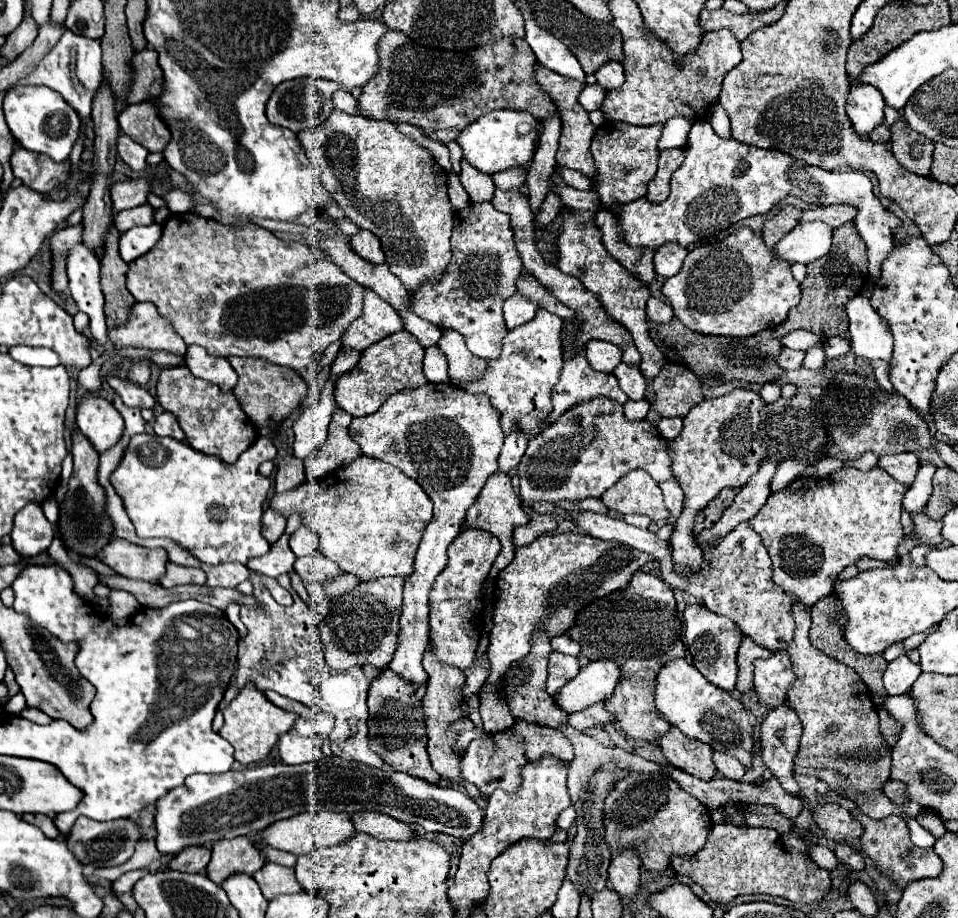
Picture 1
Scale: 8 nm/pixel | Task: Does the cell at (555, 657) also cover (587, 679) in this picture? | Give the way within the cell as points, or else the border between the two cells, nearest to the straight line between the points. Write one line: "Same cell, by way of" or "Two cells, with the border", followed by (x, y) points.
Two cells, with the border (553, 697), (562, 686), (573, 680), (580, 673), (581, 669)

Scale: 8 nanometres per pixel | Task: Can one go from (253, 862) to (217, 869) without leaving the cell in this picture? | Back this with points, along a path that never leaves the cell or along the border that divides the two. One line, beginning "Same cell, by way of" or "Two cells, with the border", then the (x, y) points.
Same cell, by way of (234, 858)

